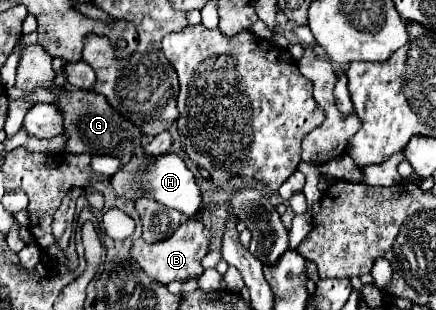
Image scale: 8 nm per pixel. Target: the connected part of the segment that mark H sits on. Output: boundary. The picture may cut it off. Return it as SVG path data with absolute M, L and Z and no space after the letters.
M138 151L136 155L132 155L132 159L128 159L124 163L124 169L112 177L112 187L114 187L116 195L122 195L122 197L130 197L130 199L138 199L142 195L152 197L158 203L184 213L188 219L194 219L206 207L206 203L202 199L202 191L196 185L192 171L174 153L162 155L158 159L148 159Z

